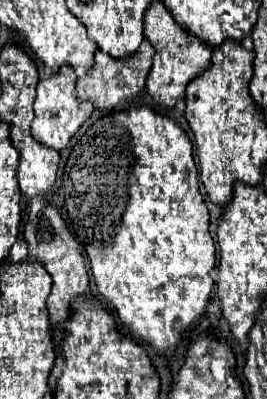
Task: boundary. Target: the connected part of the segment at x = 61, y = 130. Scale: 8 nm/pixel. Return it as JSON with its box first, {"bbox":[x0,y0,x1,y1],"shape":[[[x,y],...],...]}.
{"bbox":[31,66,93,152],"shape":[[[63,66],[59,72],[51,74],[49,78],[41,78],[37,84],[37,98],[35,98],[35,106],[33,106],[35,118],[31,122],[31,134],[39,144],[51,146],[57,152],[61,152],[63,148],[69,146],[73,134],[89,120],[89,116],[93,112],[91,102],[79,104],[77,94],[75,94],[75,82],[77,82],[77,76],[75,76],[73,68]]]}

